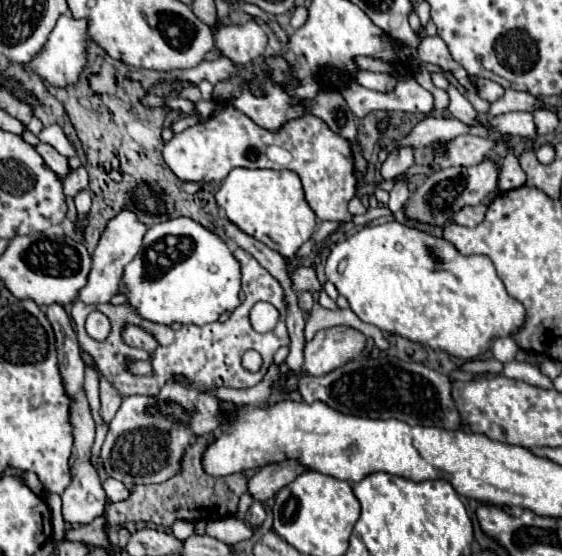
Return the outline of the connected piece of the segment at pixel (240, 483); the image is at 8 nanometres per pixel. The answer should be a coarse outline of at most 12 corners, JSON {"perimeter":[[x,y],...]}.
{"perimeter":[[192,442],[180,472],[164,484],[132,488],[106,504],[110,526],[126,520],[174,520],[234,516],[246,476],[208,476]]}

